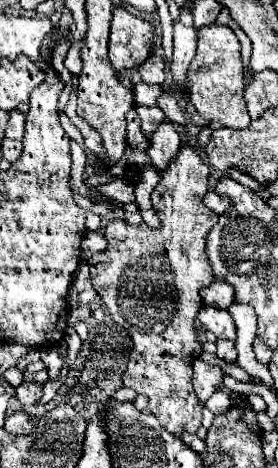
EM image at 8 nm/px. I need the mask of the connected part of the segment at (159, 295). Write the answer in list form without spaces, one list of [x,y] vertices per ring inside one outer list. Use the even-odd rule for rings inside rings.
[[[191,146],[181,148],[177,158],[161,174],[159,184],[151,192],[151,206],[161,222],[161,228],[149,228],[145,222],[139,226],[127,226],[123,220],[113,220],[103,230],[107,238],[107,250],[89,258],[93,288],[97,290],[105,308],[109,308],[117,324],[121,324],[123,328],[127,326],[127,332],[133,340],[129,366],[123,374],[123,386],[133,388],[137,394],[145,394],[149,398],[147,410],[171,434],[179,434],[183,430],[197,432],[197,428],[201,426],[201,404],[191,384],[191,360],[197,352],[203,350],[193,326],[193,320],[201,308],[199,290],[213,282],[211,264],[205,254],[205,238],[217,222],[217,214],[209,212],[201,202],[203,194],[207,192],[209,173],[209,166],[201,162]]]

